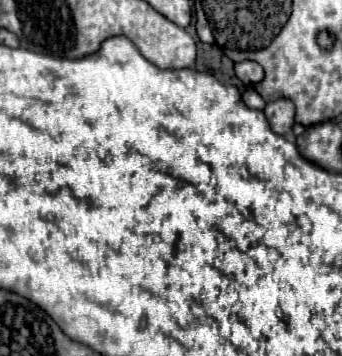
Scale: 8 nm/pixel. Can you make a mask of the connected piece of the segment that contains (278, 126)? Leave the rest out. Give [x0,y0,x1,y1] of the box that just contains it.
[265,100,295,134]

